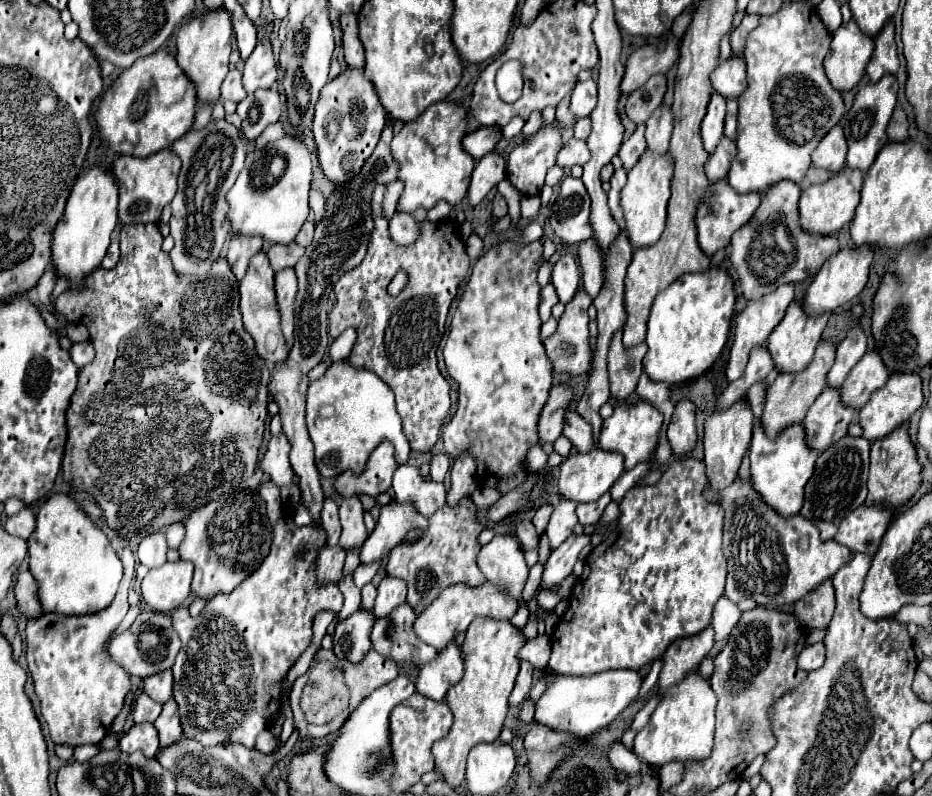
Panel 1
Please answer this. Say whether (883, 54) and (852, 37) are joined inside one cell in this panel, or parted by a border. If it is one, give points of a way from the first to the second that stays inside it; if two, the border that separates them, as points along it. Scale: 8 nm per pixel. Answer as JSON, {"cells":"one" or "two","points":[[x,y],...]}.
{"cells":"two","points":[[865,73],[867,64],[869,63],[872,53],[875,49],[874,38]]}

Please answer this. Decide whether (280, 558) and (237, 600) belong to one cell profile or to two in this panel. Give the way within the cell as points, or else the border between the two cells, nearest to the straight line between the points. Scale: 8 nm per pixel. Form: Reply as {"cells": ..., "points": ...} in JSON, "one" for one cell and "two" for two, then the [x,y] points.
{"cells":"one","points":[[266,589]]}

